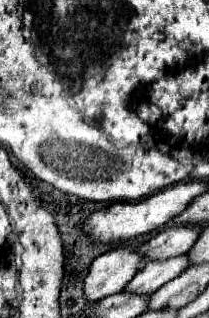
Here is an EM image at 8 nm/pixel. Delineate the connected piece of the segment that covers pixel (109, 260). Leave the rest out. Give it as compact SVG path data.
M123 245L109 253L99 255L89 269L85 279L85 297L87 301L99 301L103 297L121 293L135 273L143 267L145 255L137 247Z

